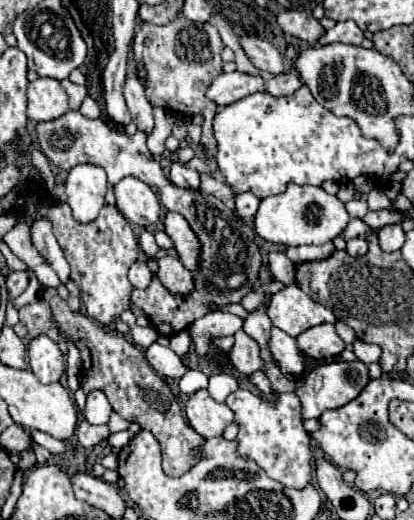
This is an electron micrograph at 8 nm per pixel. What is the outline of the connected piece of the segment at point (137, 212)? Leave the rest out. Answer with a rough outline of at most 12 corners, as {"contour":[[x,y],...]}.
{"contour":[[127,176],[115,184],[119,212],[137,226],[159,220],[153,190]]}

